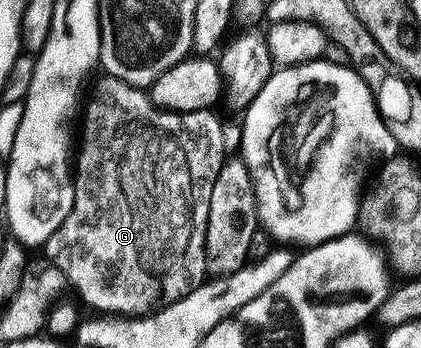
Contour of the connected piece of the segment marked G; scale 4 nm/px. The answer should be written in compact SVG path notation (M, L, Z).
M105 74L104 79L100 79L96 84L93 82L92 87L92 100L85 102L82 107L82 123L84 119L84 132L79 132L78 135L78 150L74 155L74 178L72 184L74 185L74 205L70 209L70 213L66 217L66 221L62 221L62 225L58 225L58 229L54 229L54 233L46 240L42 248L43 258L48 262L54 264L58 270L64 274L67 286L69 288L76 287L76 291L80 294L79 302L83 304L85 308L88 307L101 307L101 312L113 313L118 317L139 317L141 315L147 315L153 309L159 309L167 304L178 301L182 297L186 297L186 293L190 293L201 283L205 282L208 275L208 266L206 265L206 225L208 224L208 218L210 217L210 189L214 189L214 181L218 177L218 173L222 169L226 158L226 152L224 152L224 127L220 124L220 119L211 110L206 111L161 111L159 107L155 107L150 98L147 90L139 87L131 87L129 83L124 83L121 79L115 79L113 75Z

